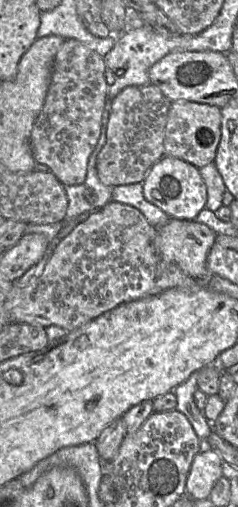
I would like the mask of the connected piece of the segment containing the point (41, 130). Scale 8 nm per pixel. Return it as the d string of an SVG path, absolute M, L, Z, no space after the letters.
M67 39L57 54L46 103L32 132L32 150L37 163L49 166L63 185L85 182L89 157L101 135L102 114L107 101L105 72L105 58L77 39Z

